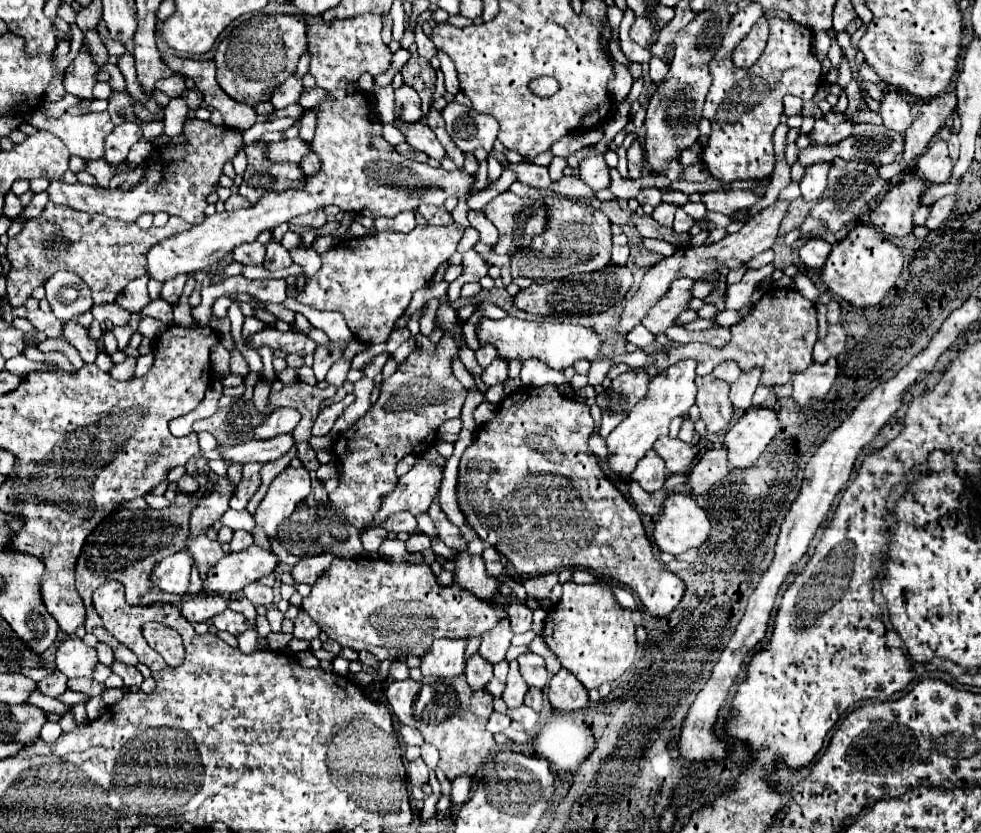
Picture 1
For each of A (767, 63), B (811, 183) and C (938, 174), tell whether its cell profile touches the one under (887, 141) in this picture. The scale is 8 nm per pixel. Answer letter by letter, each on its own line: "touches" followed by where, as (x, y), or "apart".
A: apart
B: touches (819, 161)
C: apart

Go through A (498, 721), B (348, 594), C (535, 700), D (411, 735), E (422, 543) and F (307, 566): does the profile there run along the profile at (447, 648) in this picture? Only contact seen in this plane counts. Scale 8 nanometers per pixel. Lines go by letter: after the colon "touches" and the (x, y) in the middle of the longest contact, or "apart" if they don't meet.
A: apart
B: touches (441, 638)
C: apart
D: apart
E: apart
F: apart

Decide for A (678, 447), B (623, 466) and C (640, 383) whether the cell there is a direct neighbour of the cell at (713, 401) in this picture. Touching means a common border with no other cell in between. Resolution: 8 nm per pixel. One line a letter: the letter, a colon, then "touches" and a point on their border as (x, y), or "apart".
A: apart
B: touches (696, 389)
C: apart

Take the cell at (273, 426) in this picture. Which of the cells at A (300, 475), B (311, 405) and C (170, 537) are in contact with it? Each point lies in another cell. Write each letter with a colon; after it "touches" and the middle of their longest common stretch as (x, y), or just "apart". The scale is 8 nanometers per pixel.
A: apart
B: touches (292, 408)
C: apart

